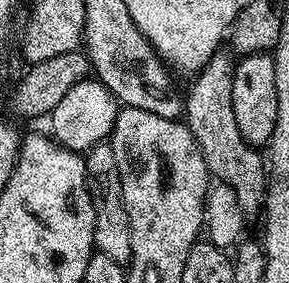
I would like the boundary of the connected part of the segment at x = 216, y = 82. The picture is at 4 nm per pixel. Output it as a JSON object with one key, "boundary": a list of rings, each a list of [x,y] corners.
{"boundary":[[[218,51],[209,62],[192,78],[193,86],[183,97],[183,121],[188,125],[203,159],[209,164],[210,174],[221,180],[235,198],[235,205],[246,218],[262,212],[267,192],[267,161],[256,148],[248,145],[239,135],[235,123],[235,107],[231,107],[231,83],[233,82],[232,56],[224,57]]]}

